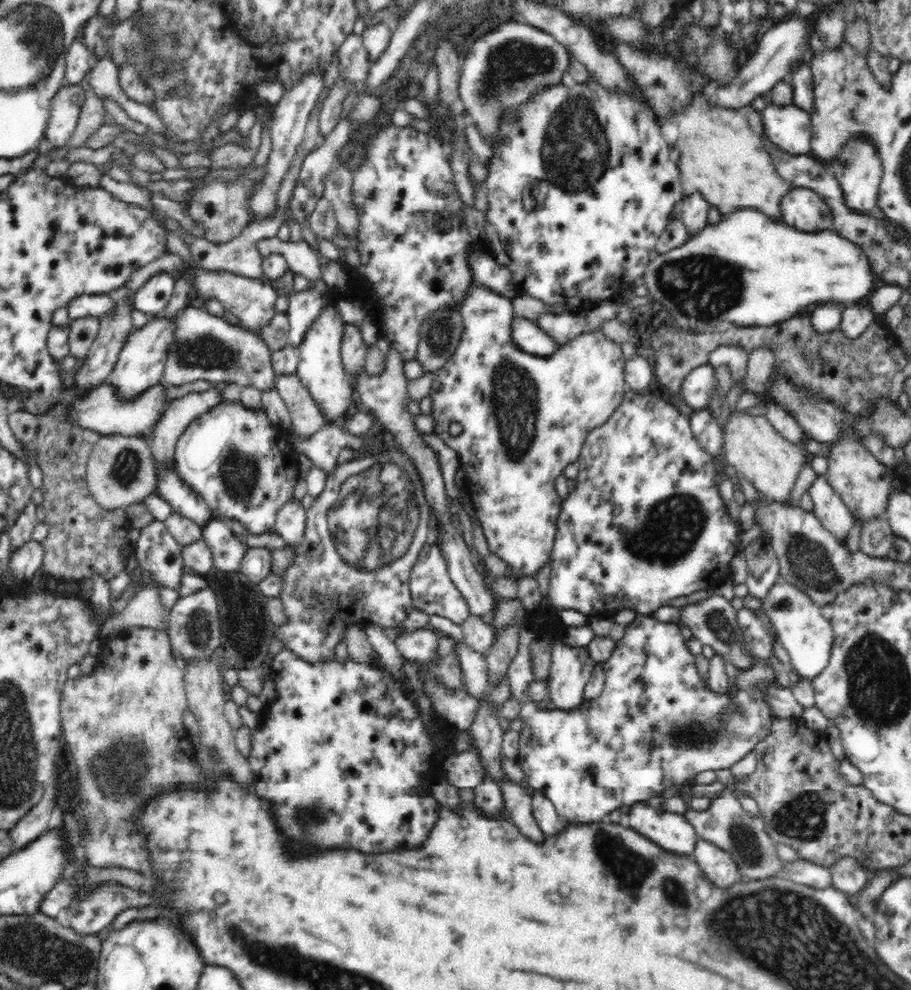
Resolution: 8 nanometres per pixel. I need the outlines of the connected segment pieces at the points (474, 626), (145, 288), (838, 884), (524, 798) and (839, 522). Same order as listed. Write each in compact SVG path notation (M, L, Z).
M470 613L461 625L465 636L465 644L472 650L485 655L492 650L498 640L499 632L492 627L486 618Z
M164 271L153 274L134 293L134 309L141 310L149 317L156 315L168 305L176 281L177 275L174 273Z
M855 858L838 859L838 862L829 869L830 879L832 879L830 886L847 896L856 895L867 884L867 870Z
M510 780L502 782L501 788L506 812L511 815L511 821L519 827L520 833L540 843L546 838L545 832L539 827L533 815L532 797L525 787Z
M818 477L808 492L814 501L813 514L820 520L824 529L836 539L846 540L856 519L842 503L840 495L830 486L827 477Z

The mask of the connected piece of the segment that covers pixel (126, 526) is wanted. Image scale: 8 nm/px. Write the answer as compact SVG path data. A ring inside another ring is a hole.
M56 408L46 412L42 417L29 413L27 410L12 411L8 415L9 426L21 444L25 444L35 452L37 465L43 472L43 509L46 513L46 525L49 527L49 534L42 542L44 547L43 564L39 571L40 577L45 580L54 579L70 582L71 580L82 582L84 579L92 579L94 576L101 576L108 582L125 570L127 557L135 552L127 540L127 532L131 528L131 522L127 518L124 509L101 508L89 493L86 482L87 460L92 447L98 440L96 432L89 429L78 429L65 420L65 409Z

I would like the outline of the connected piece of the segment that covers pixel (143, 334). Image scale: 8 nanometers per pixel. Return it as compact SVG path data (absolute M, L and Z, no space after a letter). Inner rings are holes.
M160 318L160 320L148 320L146 325L138 329L138 332L134 330L129 334L110 374L110 382L118 391L120 399L136 399L149 387L161 381L164 364L167 360L167 351L174 341L175 330L176 326L168 318Z

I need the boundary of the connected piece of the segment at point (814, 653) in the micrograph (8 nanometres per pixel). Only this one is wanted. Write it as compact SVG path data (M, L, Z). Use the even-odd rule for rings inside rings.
M780 580L761 599L761 604L776 629L778 641L788 652L793 668L804 679L818 676L828 664L836 638L831 621L824 618L821 607L792 583Z

